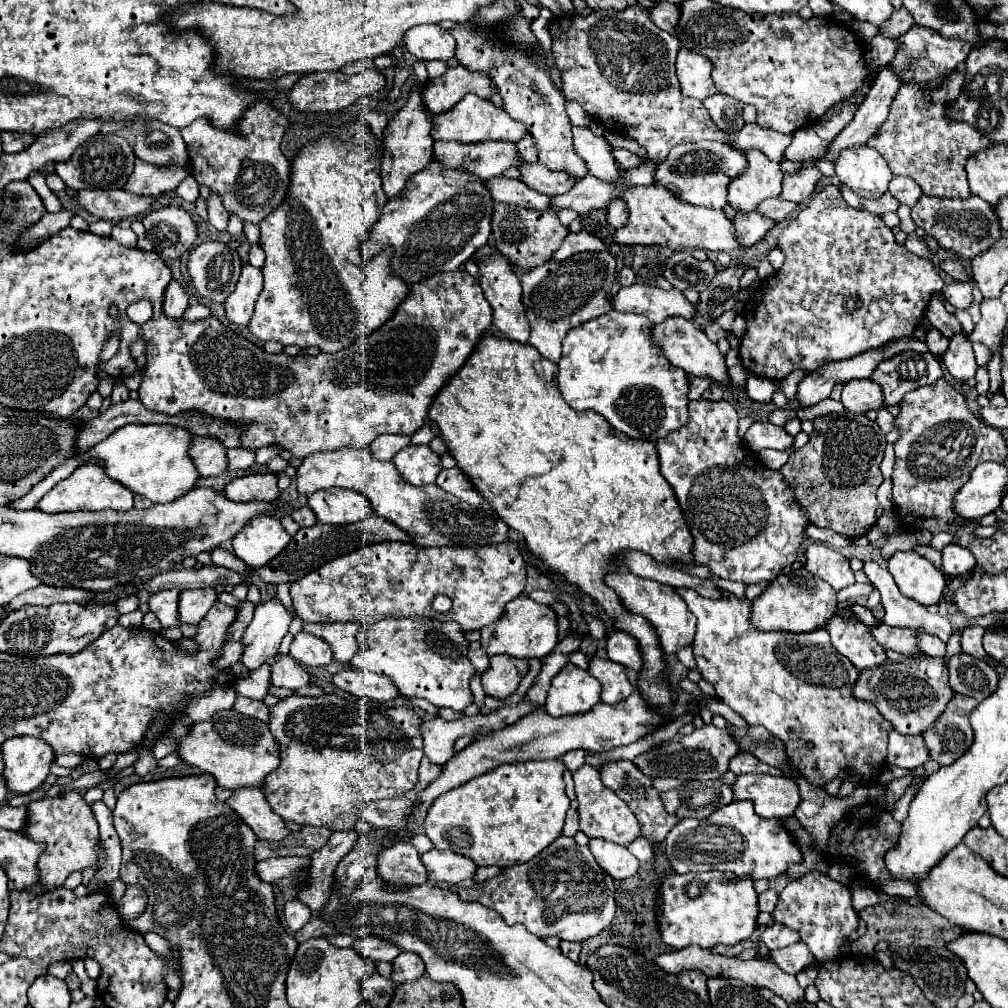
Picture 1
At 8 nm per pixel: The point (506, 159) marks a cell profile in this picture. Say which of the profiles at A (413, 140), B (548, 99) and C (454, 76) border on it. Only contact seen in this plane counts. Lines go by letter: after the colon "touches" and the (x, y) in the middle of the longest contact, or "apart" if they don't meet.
A: touches (433, 150)
B: touches (518, 153)
C: apart

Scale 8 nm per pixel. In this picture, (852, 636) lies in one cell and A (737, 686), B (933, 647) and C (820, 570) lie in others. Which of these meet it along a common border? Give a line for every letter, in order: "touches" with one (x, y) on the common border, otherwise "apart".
A: touches (839, 651)
B: apart
C: apart

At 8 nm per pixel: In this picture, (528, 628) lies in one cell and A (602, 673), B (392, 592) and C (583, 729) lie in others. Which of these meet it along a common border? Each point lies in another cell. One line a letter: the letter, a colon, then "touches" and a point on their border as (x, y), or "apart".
A: apart
B: touches (503, 612)
C: apart

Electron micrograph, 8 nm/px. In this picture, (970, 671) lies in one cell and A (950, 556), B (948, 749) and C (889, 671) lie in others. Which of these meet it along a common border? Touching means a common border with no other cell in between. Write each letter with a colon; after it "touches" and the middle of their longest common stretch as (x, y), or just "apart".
A: apart
B: touches (968, 696)
C: touches (948, 679)

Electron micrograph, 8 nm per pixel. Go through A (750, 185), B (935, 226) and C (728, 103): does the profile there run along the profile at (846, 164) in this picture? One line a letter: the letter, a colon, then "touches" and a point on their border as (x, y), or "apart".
A: apart
B: apart
C: apart

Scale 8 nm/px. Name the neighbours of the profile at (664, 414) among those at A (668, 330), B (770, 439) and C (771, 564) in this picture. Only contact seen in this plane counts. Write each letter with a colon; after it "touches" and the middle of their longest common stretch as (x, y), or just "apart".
A: touches (666, 357)
B: apart
C: touches (679, 427)

